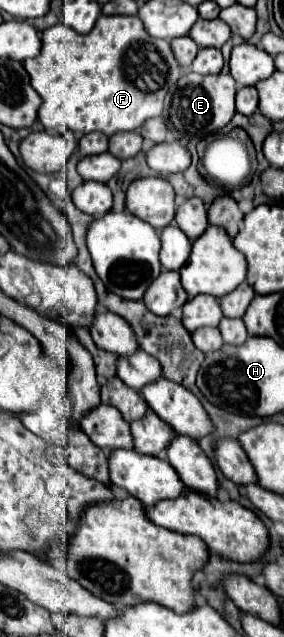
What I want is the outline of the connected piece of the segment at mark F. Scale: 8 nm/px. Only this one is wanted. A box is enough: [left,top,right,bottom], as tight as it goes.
[24,16,180,136]

